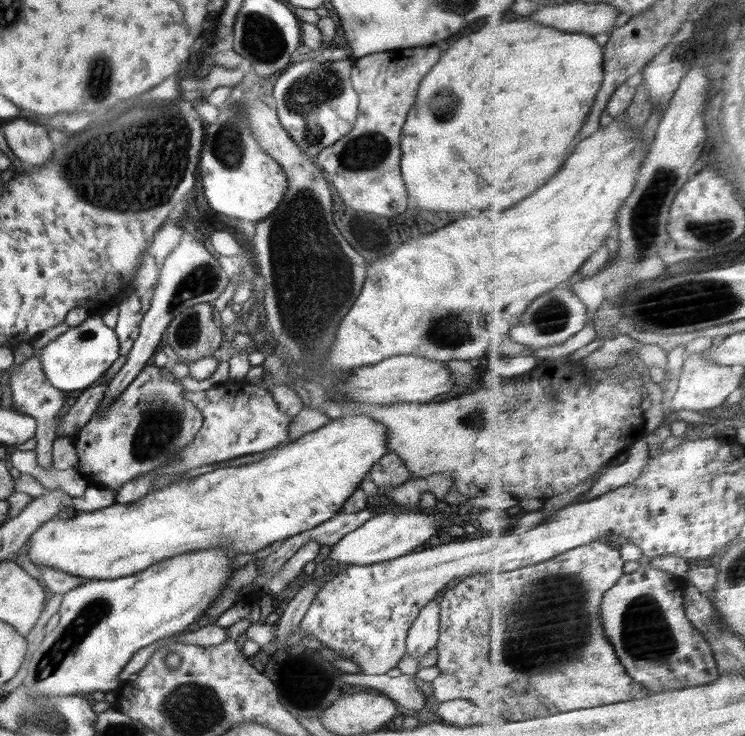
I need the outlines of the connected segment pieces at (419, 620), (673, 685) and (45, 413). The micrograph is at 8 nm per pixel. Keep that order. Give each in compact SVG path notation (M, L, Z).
M430 600L418 613L406 635L406 653L414 660L422 660L428 650L436 646L440 630L440 606Z
M651 563L642 565L640 570L624 576L612 590L607 592L602 606L604 630L612 642L616 642L616 652L624 658L624 666L636 678L644 682L652 692L673 691L688 687L709 685L720 676L718 661L710 641L700 634L699 628L688 618L684 592L692 584L685 576L680 578L669 571L654 568Z
M34 356L28 358L26 362L18 364L18 366L12 364L12 367L10 367L10 390L12 390L11 400L14 401L13 404L16 406L17 411L31 416L37 423L35 453L38 464L44 468L54 467L52 466L52 445L58 432L56 415L60 412L60 408L64 406L69 394L63 390L54 388L46 380L40 362Z

